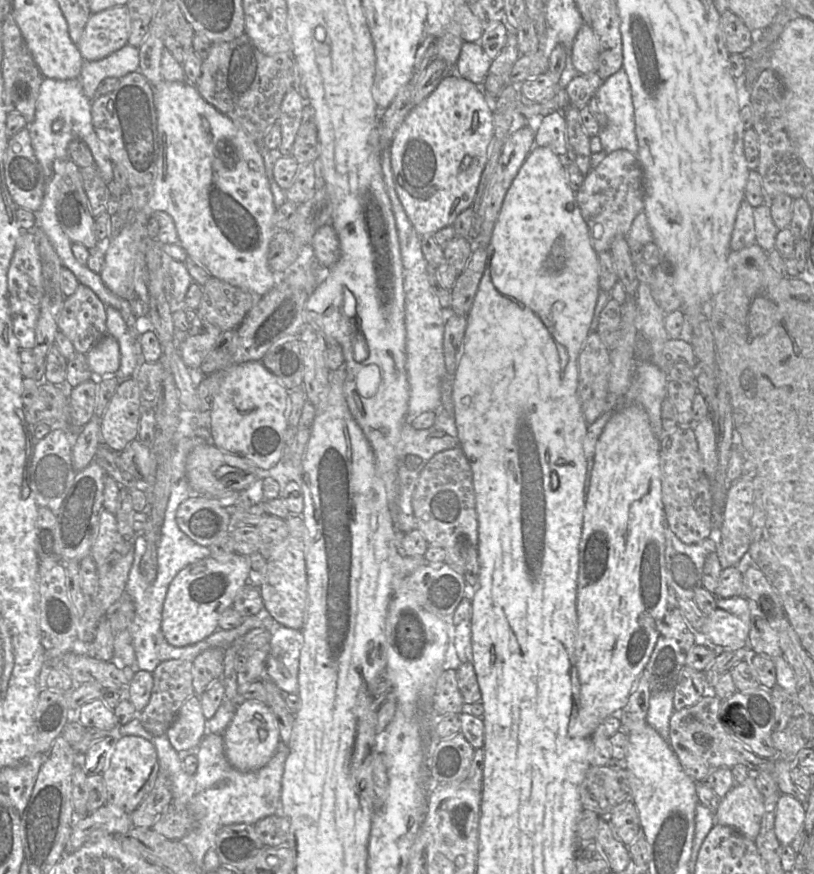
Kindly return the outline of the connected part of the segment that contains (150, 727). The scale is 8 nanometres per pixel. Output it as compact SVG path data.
M182 659L161 662L154 672L153 688L147 706L140 712L139 719L152 736L165 735L173 724L182 705L193 695L192 662Z

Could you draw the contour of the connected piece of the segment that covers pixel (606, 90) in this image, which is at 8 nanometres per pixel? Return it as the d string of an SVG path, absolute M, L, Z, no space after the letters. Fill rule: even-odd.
M621 68L606 78L594 98L599 110L607 117L607 125L597 135L603 151L608 154L623 149L637 156L632 92L625 70Z

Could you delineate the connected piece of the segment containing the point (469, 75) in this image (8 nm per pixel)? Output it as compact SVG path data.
M464 42L454 71L459 76L481 86L491 61L479 42Z

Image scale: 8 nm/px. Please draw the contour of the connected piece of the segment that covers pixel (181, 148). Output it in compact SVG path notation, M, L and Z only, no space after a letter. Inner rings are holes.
M162 79L154 86L154 103L157 111L159 155L153 194L144 209L136 213L131 224L125 225L117 237L102 244L105 255L104 267L99 273L102 282L113 294L129 300L137 250L141 243L146 243L147 249L147 241L150 240L147 233L148 220L154 213L164 211L172 217L180 245L187 255L212 277L255 296L263 296L276 285L279 276L268 265L269 245L277 231L274 226L277 208L259 144L230 118L205 101L195 85L187 81L170 82Z

